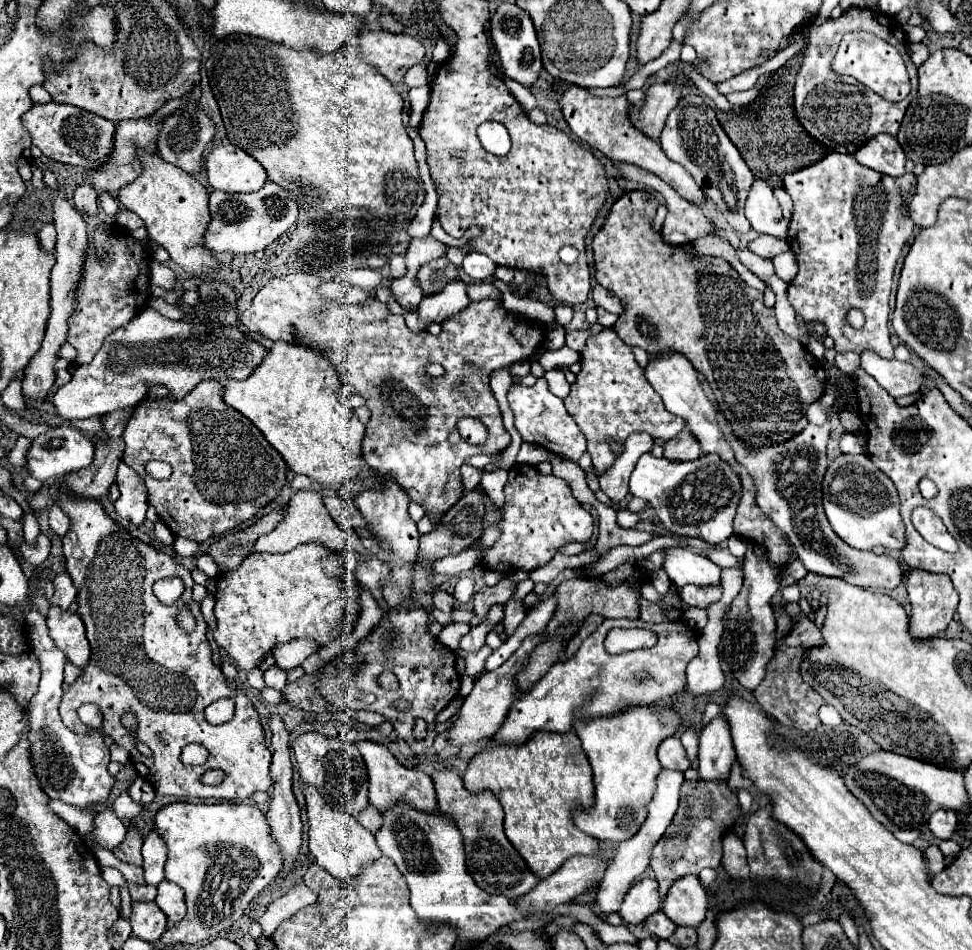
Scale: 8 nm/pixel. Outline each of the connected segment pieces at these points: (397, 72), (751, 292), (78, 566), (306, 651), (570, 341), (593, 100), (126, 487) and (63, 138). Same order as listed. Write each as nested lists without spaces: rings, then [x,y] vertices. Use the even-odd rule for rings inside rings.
[[[365,29],[359,35],[359,51],[363,61],[375,65],[391,83],[401,83],[405,71],[425,59],[425,47],[417,37],[383,29]]]
[[[625,191],[621,197],[615,199],[603,227],[595,233],[593,237],[593,253],[595,253],[595,277],[597,277],[597,283],[603,285],[605,289],[609,289],[611,293],[615,293],[623,305],[623,313],[619,315],[617,323],[613,325],[613,331],[629,345],[637,345],[641,349],[645,349],[647,353],[659,353],[659,349],[675,349],[679,353],[683,353],[695,369],[701,369],[709,383],[713,385],[713,393],[715,393],[715,399],[721,407],[721,411],[725,413],[727,421],[731,423],[733,431],[739,433],[739,437],[743,441],[747,441],[749,445],[765,445],[765,443],[771,443],[771,441],[785,441],[787,437],[793,437],[795,433],[803,431],[805,425],[807,425],[807,407],[817,401],[821,395],[823,395],[823,389],[827,385],[827,375],[825,375],[825,369],[823,365],[811,355],[807,353],[805,345],[789,335],[785,335],[779,325],[777,325],[777,319],[775,319],[775,311],[769,307],[765,307],[763,303],[763,293],[749,287],[741,277],[739,273],[731,267],[729,261],[725,261],[723,257],[711,257],[711,255],[701,255],[693,249],[691,243],[683,243],[683,245],[671,245],[667,243],[659,231],[653,229],[653,219],[655,219],[655,211],[657,211],[657,205],[659,201],[655,199],[653,193],[649,191]]]
[[[61,495],[59,507],[71,519],[69,533],[63,537],[63,553],[67,571],[77,587],[79,615],[91,643],[89,665],[63,695],[59,709],[63,723],[75,733],[89,735],[91,729],[79,721],[77,709],[83,703],[99,705],[103,713],[99,733],[125,747],[131,753],[135,771],[161,795],[245,801],[255,791],[269,791],[271,751],[263,745],[259,715],[243,693],[231,693],[227,689],[221,667],[211,659],[211,647],[205,637],[207,623],[199,611],[199,603],[191,595],[193,579],[189,571],[175,563],[171,555],[145,545],[123,527],[115,525],[95,499]],[[171,577],[181,577],[185,593],[175,605],[163,605],[153,595],[153,583]],[[181,607],[189,607],[195,617],[197,627],[193,633],[185,633],[177,623]],[[221,697],[233,699],[235,715],[229,723],[213,727],[205,721],[203,711]],[[125,713],[137,717],[135,731],[123,727],[121,717]],[[137,743],[145,743],[153,751],[153,757],[141,755]],[[189,743],[207,747],[209,759],[203,765],[183,765],[181,749]],[[209,769],[223,769],[227,773],[219,787],[205,787],[199,783],[201,775]]]
[[[291,641],[291,643],[279,645],[279,649],[275,649],[273,657],[281,669],[289,671],[289,669],[299,667],[317,649],[319,649],[319,645],[315,645],[315,641]]]
[[[599,323],[593,324],[585,331],[571,331],[571,333],[567,333],[565,345],[567,345],[567,347],[571,347],[573,351],[581,351],[581,349],[583,349],[583,345],[585,345],[585,341],[587,341],[587,337],[598,332],[600,332]]]
[[[559,83],[557,95],[559,95],[561,113],[563,113],[565,121],[567,121],[567,125],[571,127],[571,131],[581,141],[589,143],[593,149],[601,151],[605,157],[609,157],[613,161],[633,163],[633,165],[639,165],[639,167],[655,173],[657,177],[661,177],[665,183],[669,183],[687,201],[693,201],[693,203],[701,203],[703,201],[703,191],[695,185],[693,177],[679,163],[673,163],[663,153],[663,149],[659,147],[657,141],[653,141],[647,135],[643,135],[631,123],[631,119],[629,119],[631,105],[629,105],[625,95],[619,95],[619,97],[597,97],[597,95],[589,93],[587,89],[571,85],[571,83],[567,83],[567,85]]]
[[[125,463],[117,469],[117,485],[121,489],[121,497],[113,503],[119,517],[131,521],[135,527],[143,525],[147,511],[147,491],[143,489],[143,481],[129,469]]]
[[[53,101],[45,103],[45,105],[33,105],[21,117],[21,121],[23,121],[25,129],[31,133],[33,145],[37,145],[43,155],[47,155],[55,161],[83,167],[85,171],[89,171],[89,169],[97,169],[111,153],[115,123],[109,119],[103,119],[99,115],[87,113],[79,107],[59,105]]]

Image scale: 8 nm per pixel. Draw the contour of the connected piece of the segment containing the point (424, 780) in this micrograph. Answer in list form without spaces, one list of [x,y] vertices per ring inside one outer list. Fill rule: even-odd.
[[[357,739],[355,747],[359,749],[359,753],[365,759],[367,773],[369,773],[369,803],[375,805],[377,811],[389,809],[397,801],[405,801],[405,803],[415,805],[417,809],[429,811],[429,813],[437,809],[435,785],[433,785],[433,779],[429,775],[403,767],[383,743],[377,743],[377,741],[371,741],[371,739]]]

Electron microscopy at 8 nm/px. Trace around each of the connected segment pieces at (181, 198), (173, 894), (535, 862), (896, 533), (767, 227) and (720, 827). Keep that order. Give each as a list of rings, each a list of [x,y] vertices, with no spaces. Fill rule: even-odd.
[[[139,149],[137,155],[143,171],[135,181],[117,191],[117,201],[121,201],[121,205],[125,205],[145,221],[149,237],[155,243],[163,245],[175,263],[179,263],[191,275],[207,273],[217,265],[213,253],[207,253],[207,249],[203,249],[201,245],[203,231],[207,229],[209,221],[207,187],[201,185],[193,175],[187,175],[183,169],[163,161],[155,151]]]
[[[159,883],[157,891],[159,893],[157,893],[155,903],[167,915],[167,919],[169,919],[167,923],[175,925],[179,919],[183,919],[183,915],[187,911],[185,901],[183,901],[183,891],[175,883]]]
[[[535,731],[521,745],[503,745],[503,743],[493,743],[493,739],[487,739],[485,747],[471,757],[463,781],[465,781],[467,789],[471,789],[475,793],[479,789],[491,789],[497,793],[497,799],[501,801],[501,805],[505,809],[505,835],[511,839],[515,849],[527,861],[531,871],[537,873],[539,879],[555,873],[569,857],[591,855],[591,853],[595,853],[595,849],[599,849],[599,843],[593,837],[585,835],[583,831],[575,829],[575,825],[571,821],[573,809],[587,807],[593,801],[591,765],[587,761],[587,755],[583,753],[581,741],[575,733]]]
[[[839,455],[829,465],[825,479],[823,479],[823,507],[833,531],[855,549],[873,549],[875,545],[883,545],[885,549],[899,551],[905,545],[905,525],[899,513],[899,497],[893,481],[881,473],[867,455]]]
[[[755,179],[745,201],[745,217],[757,233],[787,237],[789,221],[783,219],[779,201],[773,195],[773,189],[763,179]]]
[[[685,781],[681,789],[679,809],[665,833],[667,843],[657,843],[651,855],[651,867],[659,881],[661,901],[667,897],[669,887],[675,879],[699,873],[705,867],[717,869],[721,865],[721,837],[725,831],[731,831],[733,825],[741,819],[743,811],[737,801],[737,795],[729,789],[727,781]]]

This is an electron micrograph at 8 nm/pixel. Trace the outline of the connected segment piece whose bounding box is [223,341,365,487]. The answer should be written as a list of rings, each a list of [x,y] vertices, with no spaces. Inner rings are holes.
[[[279,341],[247,379],[227,381],[223,401],[255,423],[295,473],[309,475],[327,487],[341,487],[361,473],[359,455],[365,427],[351,407],[339,403],[337,389],[339,379],[327,357]]]

